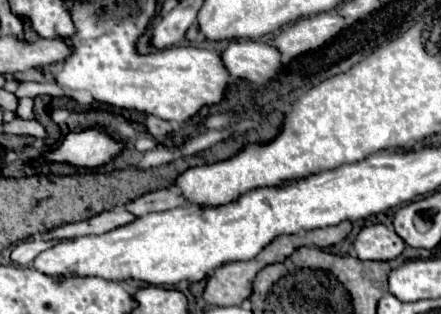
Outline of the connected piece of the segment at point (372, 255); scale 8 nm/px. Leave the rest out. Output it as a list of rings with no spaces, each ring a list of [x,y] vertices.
[[[374,224],[358,232],[354,248],[360,260],[394,260],[402,254],[404,242],[398,238],[398,234],[394,234],[394,230]]]

